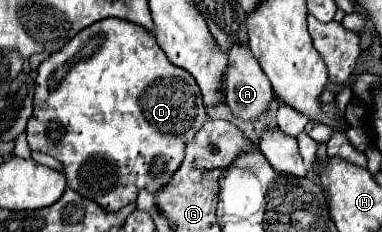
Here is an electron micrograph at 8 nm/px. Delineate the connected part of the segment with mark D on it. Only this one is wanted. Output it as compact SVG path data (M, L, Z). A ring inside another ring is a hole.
M102 19L82 29L62 51L44 59L38 67L34 115L26 135L32 151L52 155L64 163L68 187L98 203L106 213L114 213L134 203L142 189L156 193L166 187L174 171L182 165L184 149L194 133L206 123L206 107L194 77L168 61L158 47L154 33L126 19Z

